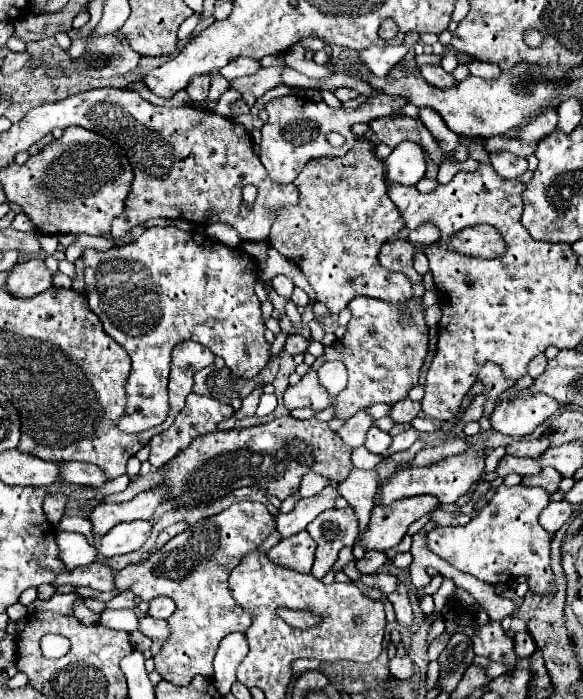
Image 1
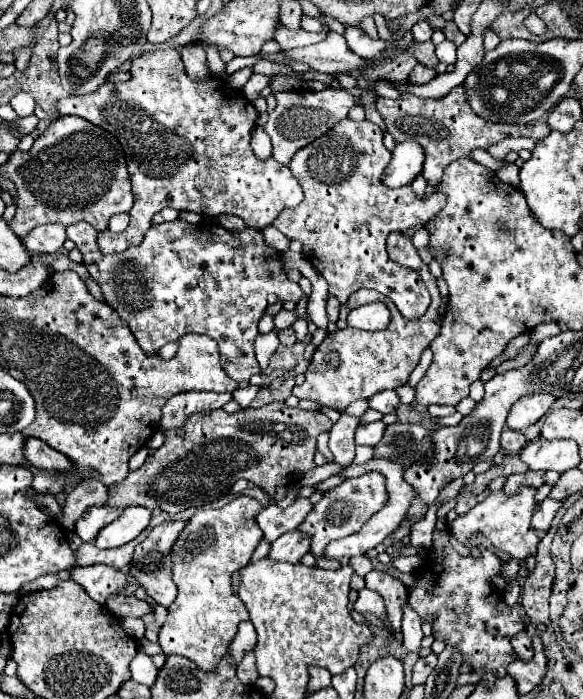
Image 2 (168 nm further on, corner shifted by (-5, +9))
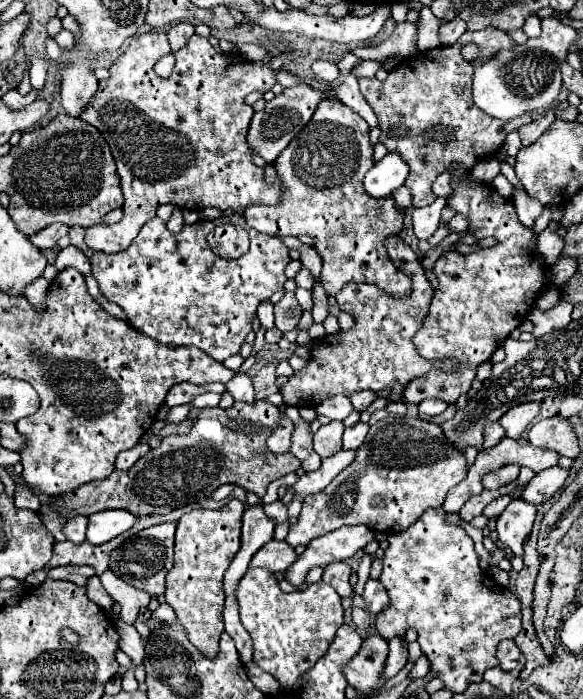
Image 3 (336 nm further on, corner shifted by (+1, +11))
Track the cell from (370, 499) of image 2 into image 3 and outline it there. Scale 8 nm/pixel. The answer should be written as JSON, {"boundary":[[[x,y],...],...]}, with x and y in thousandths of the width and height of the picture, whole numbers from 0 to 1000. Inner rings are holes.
{"boundary":[[[667,595],[633,612],[630,629],[612,641],[612,652],[602,667],[581,675],[557,701],[520,712],[513,744],[496,758],[489,773],[503,784],[513,778],[527,781],[537,770],[547,770],[554,764],[564,764],[568,758],[602,750],[626,750],[636,758],[660,764],[691,761],[702,750],[712,750],[712,744],[719,744],[719,738],[726,738],[732,727],[756,727],[770,698],[784,695],[798,684],[798,678],[798,649],[774,638],[774,632],[760,624],[760,615],[750,607],[726,604],[722,598]]]}

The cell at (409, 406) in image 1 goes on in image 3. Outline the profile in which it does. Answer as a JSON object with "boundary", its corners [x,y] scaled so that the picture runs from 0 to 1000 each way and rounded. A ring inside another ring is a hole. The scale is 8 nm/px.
{"boundary":[[[612,561],[609,567],[602,567],[602,578],[609,581],[609,587],[612,589],[623,589],[626,584],[633,584],[636,578],[640,578],[640,572],[647,569],[647,564],[643,561]]]}

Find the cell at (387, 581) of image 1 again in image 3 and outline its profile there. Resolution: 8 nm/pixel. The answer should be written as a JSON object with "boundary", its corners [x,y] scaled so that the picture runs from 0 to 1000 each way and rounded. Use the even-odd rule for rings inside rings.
{"boundary":[[[633,827],[626,835],[623,858],[636,878],[650,878],[657,876],[657,870],[664,870],[664,844],[657,841],[657,835],[650,835],[650,830]]]}

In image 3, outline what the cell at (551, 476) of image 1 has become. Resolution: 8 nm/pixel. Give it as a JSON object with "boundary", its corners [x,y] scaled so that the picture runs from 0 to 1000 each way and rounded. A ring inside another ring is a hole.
{"boundary":[[[887,690],[866,692],[863,698],[852,698],[852,701],[828,701],[825,707],[808,710],[808,715],[801,715],[801,721],[787,730],[787,738],[791,738],[798,747],[804,747],[808,741],[822,738],[822,735],[828,732],[828,727],[832,727],[839,718],[846,718],[846,715],[852,715],[852,712],[859,712],[859,710],[880,707],[883,698],[887,698]]]}

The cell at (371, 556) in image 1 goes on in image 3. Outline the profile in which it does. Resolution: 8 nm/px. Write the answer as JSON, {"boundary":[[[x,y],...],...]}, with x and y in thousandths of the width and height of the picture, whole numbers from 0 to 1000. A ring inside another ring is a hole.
{"boundary":[[[575,804],[575,807],[564,807],[557,810],[557,818],[554,818],[554,833],[568,835],[585,856],[605,856],[605,841],[599,835],[599,824],[602,824],[602,810],[595,804]]]}

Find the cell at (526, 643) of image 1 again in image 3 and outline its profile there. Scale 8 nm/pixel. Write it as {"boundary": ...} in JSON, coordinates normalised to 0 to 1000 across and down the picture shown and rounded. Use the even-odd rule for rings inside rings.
{"boundary":[[[863,916],[863,918],[856,918],[852,941],[856,941],[856,953],[863,959],[870,959],[870,961],[883,959],[887,956],[887,947],[894,941],[894,930],[887,927],[883,916]]]}

